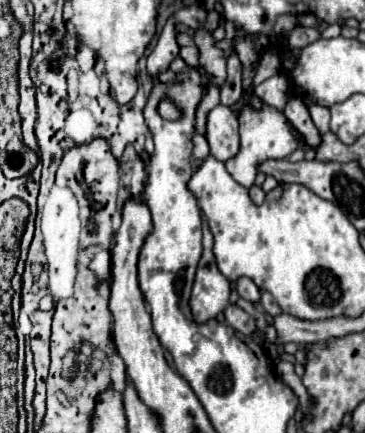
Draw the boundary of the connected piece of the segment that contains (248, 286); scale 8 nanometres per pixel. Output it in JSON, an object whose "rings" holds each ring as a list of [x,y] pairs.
{"rings":[[[240,278],[240,280],[236,282],[236,290],[238,290],[238,294],[240,294],[242,298],[246,298],[248,302],[252,302],[252,304],[258,304],[258,302],[260,302],[260,290],[256,288],[256,284],[254,284],[250,278]]]}

